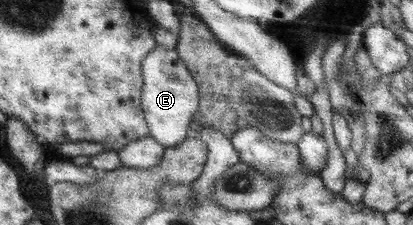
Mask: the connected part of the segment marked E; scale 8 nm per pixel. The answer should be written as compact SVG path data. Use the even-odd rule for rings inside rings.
M156 44L142 60L143 92L141 107L149 125L150 136L167 148L182 143L187 137L188 125L193 125L198 110L199 87L179 53Z

